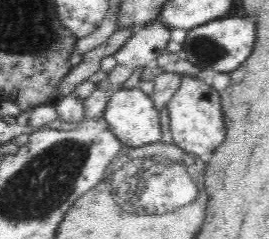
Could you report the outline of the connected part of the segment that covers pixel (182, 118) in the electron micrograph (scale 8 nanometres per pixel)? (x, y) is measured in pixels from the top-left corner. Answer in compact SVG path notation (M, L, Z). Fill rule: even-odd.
M184 75L178 92L170 99L167 108L174 142L186 152L209 161L228 134L229 122L225 119L221 93L212 83L202 80L198 75Z

